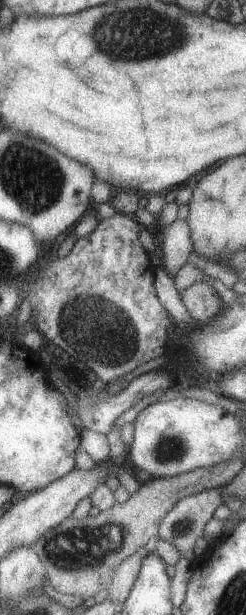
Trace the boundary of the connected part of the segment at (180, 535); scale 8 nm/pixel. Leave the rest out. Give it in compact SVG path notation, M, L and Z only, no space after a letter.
M220 488L183 497L161 519L156 538L172 544L185 560L197 562L193 543L202 536L204 524L221 504Z

